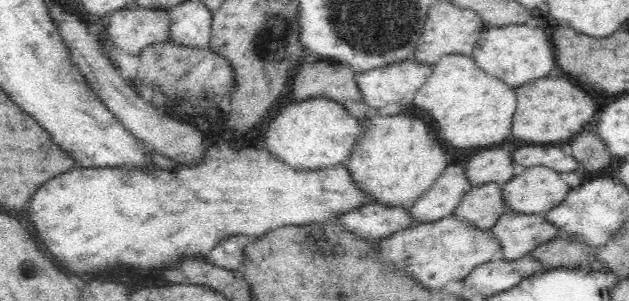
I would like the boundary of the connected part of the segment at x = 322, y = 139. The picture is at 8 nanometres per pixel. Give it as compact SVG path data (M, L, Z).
M329 98L293 100L267 124L262 144L269 152L279 156L287 166L297 170L319 170L327 166L345 164L352 154L362 127L359 119L351 116L346 108Z

